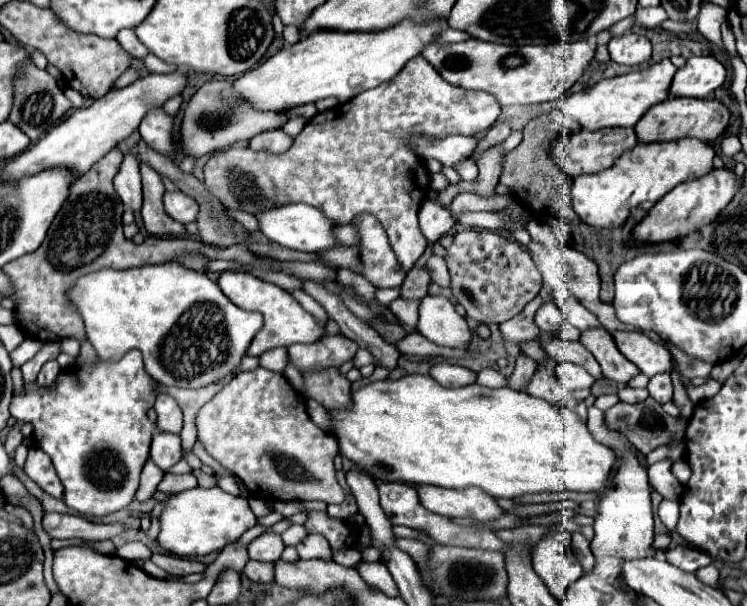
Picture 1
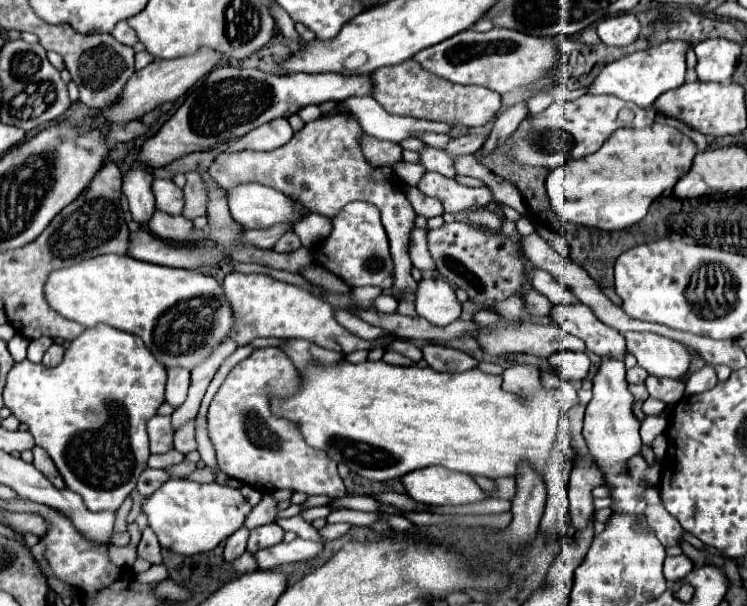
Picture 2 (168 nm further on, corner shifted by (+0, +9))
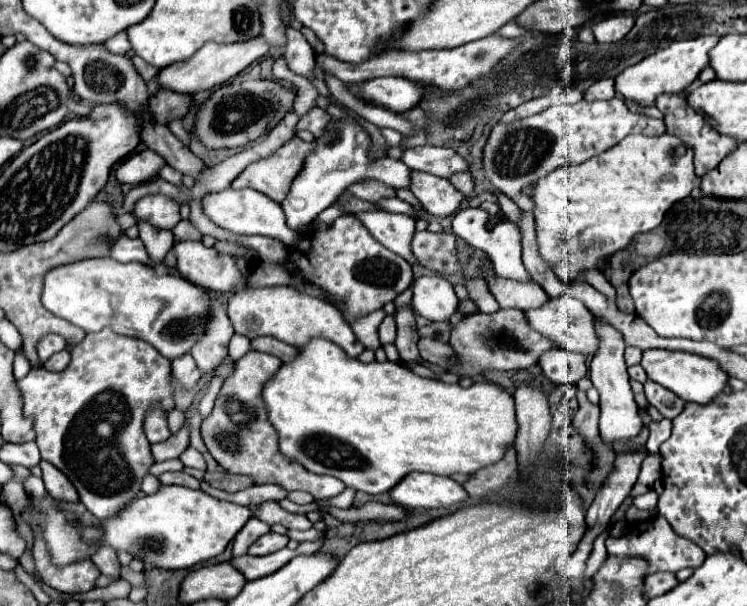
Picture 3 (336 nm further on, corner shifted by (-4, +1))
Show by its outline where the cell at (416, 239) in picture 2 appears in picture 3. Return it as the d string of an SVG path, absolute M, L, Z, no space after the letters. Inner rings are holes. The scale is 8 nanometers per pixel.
M361 211L355 217L365 225L365 229L387 249L401 255L409 263L417 263L409 249L409 241L415 233L415 219L403 213L389 211Z

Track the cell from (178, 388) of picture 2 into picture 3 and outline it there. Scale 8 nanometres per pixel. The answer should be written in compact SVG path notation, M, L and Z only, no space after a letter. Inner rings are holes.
M185 353L183 357L173 359L171 367L173 367L173 375L177 377L177 381L183 387L187 387L187 389L191 389L199 381L199 377L201 377L201 371L199 371L197 363L193 361L191 353Z

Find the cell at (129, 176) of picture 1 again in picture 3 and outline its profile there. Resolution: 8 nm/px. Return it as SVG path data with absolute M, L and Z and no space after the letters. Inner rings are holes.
M139 223L139 239L143 241L149 259L155 265L161 265L165 255L173 245L173 233L163 229L153 229L149 223Z

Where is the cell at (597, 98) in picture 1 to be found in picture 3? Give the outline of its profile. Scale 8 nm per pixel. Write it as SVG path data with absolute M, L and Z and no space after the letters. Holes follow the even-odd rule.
M703 35L697 39L675 41L673 45L653 53L653 57L645 57L645 61L631 65L623 73L619 73L615 79L617 93L647 107L647 105L653 105L659 93L675 93L675 91L687 89L699 77L699 73L709 65L711 61L709 51L719 43L719 39L721 39L719 35Z

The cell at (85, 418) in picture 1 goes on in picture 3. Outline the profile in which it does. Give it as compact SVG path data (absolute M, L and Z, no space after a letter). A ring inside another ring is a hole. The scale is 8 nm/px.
M103 329L99 333L85 335L85 339L71 349L71 363L67 369L53 373L39 367L31 369L25 379L17 381L23 395L23 411L25 415L35 417L41 457L71 479L79 491L81 503L95 517L107 519L137 497L141 481L153 465L151 445L143 433L143 419L153 405L159 405L165 411L173 409L173 387L169 375L171 361L157 353L153 345L141 339L115 335L111 329Z

